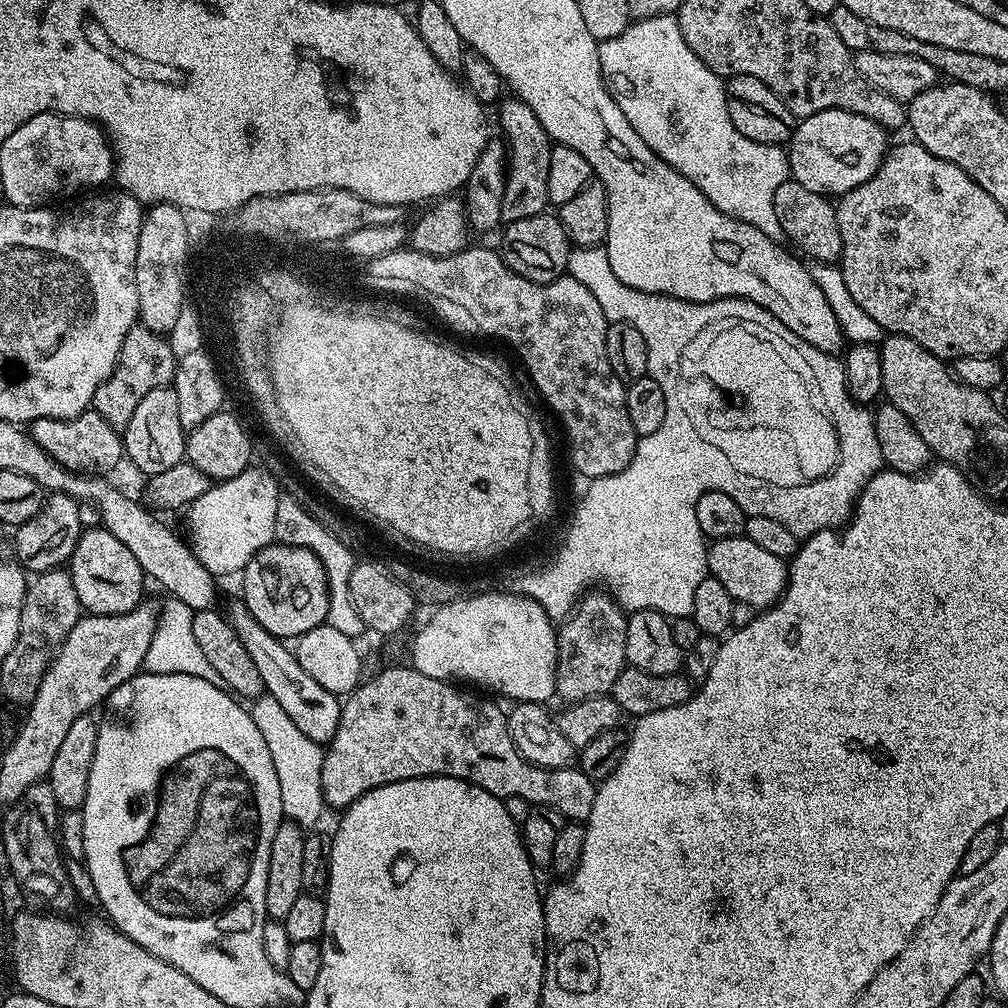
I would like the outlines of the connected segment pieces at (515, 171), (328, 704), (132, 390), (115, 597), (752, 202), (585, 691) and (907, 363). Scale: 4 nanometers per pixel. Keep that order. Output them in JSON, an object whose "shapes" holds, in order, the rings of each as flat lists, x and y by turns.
{"shapes":[[[504,98,499,101,499,108,500,128,504,131,502,140,507,145,507,176,505,193,502,194,501,221,509,225,522,218,537,216,549,207,546,177,550,174,550,154,554,142,546,134,542,122,534,118,534,110,530,110,526,102]],[[236,598,230,601,226,615,234,634,238,634,238,642,246,646,246,654,254,658,254,666,257,667,258,674,262,674,265,693,272,696,274,702,278,702,278,706,286,710,286,714,290,714,290,722,294,722,298,730,306,734,306,738,315,741,321,739,320,735,323,732,325,734,336,732,340,721,341,697,326,690,317,679,312,678,299,665,299,658,296,657,295,651,289,646,287,648,284,645,287,643,281,637,270,634,270,630,266,630,266,626,262,626,258,618,250,614,243,599]],[[139,322,136,323,122,342,118,362,110,378,106,378,106,382,102,382,98,390,94,390,91,411,102,414,102,418,106,418,110,426,123,430,130,422,138,402,142,402,142,398,146,398,150,390,169,387,176,376,178,352,168,345,168,340,167,335,150,330]],[[102,526,81,531,70,561,70,571,81,609,94,616,126,614,138,607,145,595,146,577,142,566,138,566,138,558,134,558,134,554,130,554,130,550,126,550,126,546]],[[675,15,636,20,629,23,626,31,618,34,618,38,601,40,599,45,600,69,604,75,604,84,614,98,614,102,618,102,618,110,622,110,622,114,626,114,626,122,630,122,630,126,634,126,634,130,638,130,638,138,642,138,642,142,646,142,646,146,650,146,650,150,654,150,654,154,658,154,658,158,662,158,667,164,674,166,674,170,678,170,686,178,690,178,690,182,694,182,694,186,698,186,698,190,702,190,702,194,706,198,710,198,710,202,714,206,718,206,718,210,722,210,722,214,733,216,735,220,741,220,762,230,762,234,766,234,766,238,777,242,783,241,785,234,782,230,782,222,778,222,778,214,774,214,774,190,778,190,778,186,782,186,782,182,789,179,788,153,783,147,774,144,754,142,737,130,728,113,728,94,725,81,715,72,710,71,702,62,702,58,698,58,698,54,694,54,694,50,690,50,690,46,686,46,686,38,682,38,682,30,678,26]],[[589,591,580,597,571,616,559,625,556,645,556,696,564,702,603,696,626,667,628,616,607,591]],[[888,334,881,339,878,347,882,364,883,399,906,414,914,430,922,434,922,442,926,442,933,457,952,464,960,460,960,456,968,456,968,448,972,448,976,432,992,424,997,401,992,401,985,389,971,388,957,380,945,361,930,354,930,350,918,346,914,338]]]}

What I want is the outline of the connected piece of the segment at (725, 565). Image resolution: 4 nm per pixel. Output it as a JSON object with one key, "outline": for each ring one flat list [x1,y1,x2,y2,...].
{"outline":[[735,536,734,538,722,538,711,541,712,549,708,552,707,571,726,590,730,590,732,599,737,604,745,604,757,610,767,610,780,599,784,589,788,587,788,564,778,554,770,554,766,550,760,549,755,542,750,542,750,538,745,536]]}

